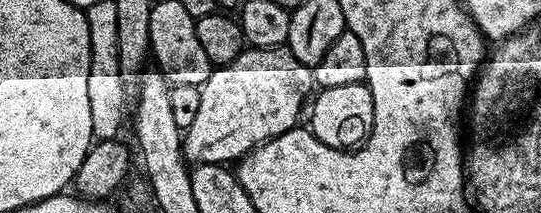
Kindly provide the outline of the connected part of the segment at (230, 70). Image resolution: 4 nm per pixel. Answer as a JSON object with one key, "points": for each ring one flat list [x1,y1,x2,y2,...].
{"points":[[243,49,228,65,214,67,208,81,201,85,200,110,197,111,192,125,185,128,182,136,182,155,186,158,187,164,230,165,253,151,255,147,261,147,268,140,295,130,299,126,298,114,301,113,302,106,303,111,307,106,308,96,311,94,310,87,314,86,313,70,296,61,289,50]]}

